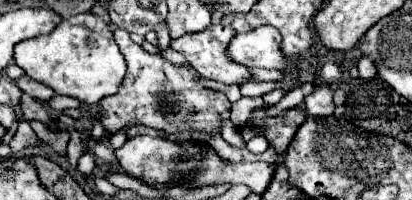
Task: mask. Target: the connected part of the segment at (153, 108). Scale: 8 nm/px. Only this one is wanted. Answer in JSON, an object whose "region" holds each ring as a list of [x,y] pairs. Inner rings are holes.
{"region":[[[115,28],[113,34],[123,58],[127,60],[127,74],[119,92],[99,102],[101,124],[109,134],[115,134],[133,122],[161,130],[163,138],[171,142],[199,142],[191,136],[193,132],[205,132],[207,136],[221,132],[221,126],[229,120],[231,112],[231,102],[223,92],[203,86],[191,66],[175,66],[159,54],[145,52],[139,44],[131,42],[125,30]]]}

